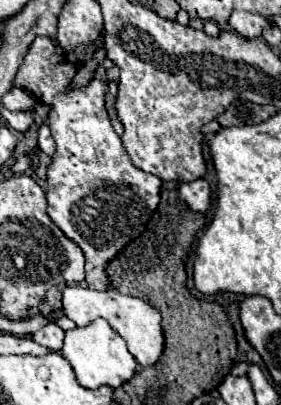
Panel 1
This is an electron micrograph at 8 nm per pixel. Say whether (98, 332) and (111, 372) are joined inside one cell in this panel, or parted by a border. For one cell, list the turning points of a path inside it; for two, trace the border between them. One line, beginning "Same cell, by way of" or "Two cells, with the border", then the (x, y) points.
Same cell, by way of (103, 352)

